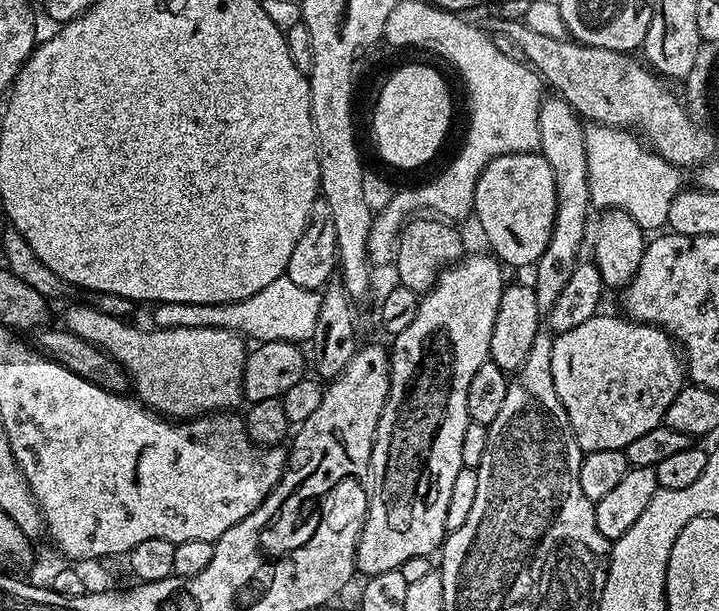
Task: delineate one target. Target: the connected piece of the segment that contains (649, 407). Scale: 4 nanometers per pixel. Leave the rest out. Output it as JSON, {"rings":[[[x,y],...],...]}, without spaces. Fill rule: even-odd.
{"rings":[[[620,314],[617,316],[604,315],[594,315],[586,322],[582,322],[582,326],[574,326],[574,330],[559,333],[552,342],[550,370],[554,374],[554,390],[566,410],[574,438],[578,442],[581,452],[585,454],[594,450],[623,450],[626,446],[630,446],[630,442],[634,442],[634,438],[639,438],[641,434],[654,430],[664,423],[664,415],[666,410],[670,410],[670,402],[674,402],[674,398],[678,398],[680,389],[686,384],[686,369],[681,353],[678,351],[678,345],[664,329],[658,328],[654,324],[640,324],[636,320],[627,319]]]}

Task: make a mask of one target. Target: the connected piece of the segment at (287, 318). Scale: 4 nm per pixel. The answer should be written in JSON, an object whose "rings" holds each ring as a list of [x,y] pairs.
{"rings":[[[285,274],[274,278],[270,286],[250,294],[245,300],[233,300],[231,304],[199,304],[198,302],[157,303],[152,312],[152,324],[158,328],[213,328],[230,330],[252,342],[290,342],[303,345],[311,341],[316,329],[315,319],[300,320],[300,304],[317,303],[316,292],[300,288]]]}

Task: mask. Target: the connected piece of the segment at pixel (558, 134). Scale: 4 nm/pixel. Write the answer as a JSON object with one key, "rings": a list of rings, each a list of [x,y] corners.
{"rings":[[[548,94],[540,101],[538,110],[538,134],[540,135],[540,155],[550,162],[554,170],[554,186],[556,187],[556,213],[554,214],[554,230],[550,234],[550,246],[542,254],[542,258],[536,261],[537,282],[535,290],[537,302],[541,313],[548,313],[554,306],[558,294],[566,290],[566,282],[570,282],[570,274],[574,274],[578,263],[578,252],[584,244],[584,231],[589,231],[590,220],[588,224],[588,208],[593,207],[590,196],[590,182],[587,181],[587,162],[586,162],[586,138],[584,137],[585,125],[581,117],[576,115],[576,111],[564,101],[560,96]]]}

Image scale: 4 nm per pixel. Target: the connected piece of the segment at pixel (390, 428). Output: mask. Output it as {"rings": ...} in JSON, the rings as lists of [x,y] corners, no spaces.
{"rings":[[[468,254],[448,265],[434,287],[420,296],[414,322],[391,341],[390,390],[374,438],[368,513],[360,531],[360,541],[356,543],[356,566],[361,573],[364,571],[365,577],[400,569],[415,556],[431,557],[446,539],[446,506],[450,506],[454,478],[458,478],[458,470],[465,467],[462,438],[466,438],[470,423],[466,394],[478,366],[489,360],[490,338],[506,285],[503,270],[501,261],[491,254]]]}

